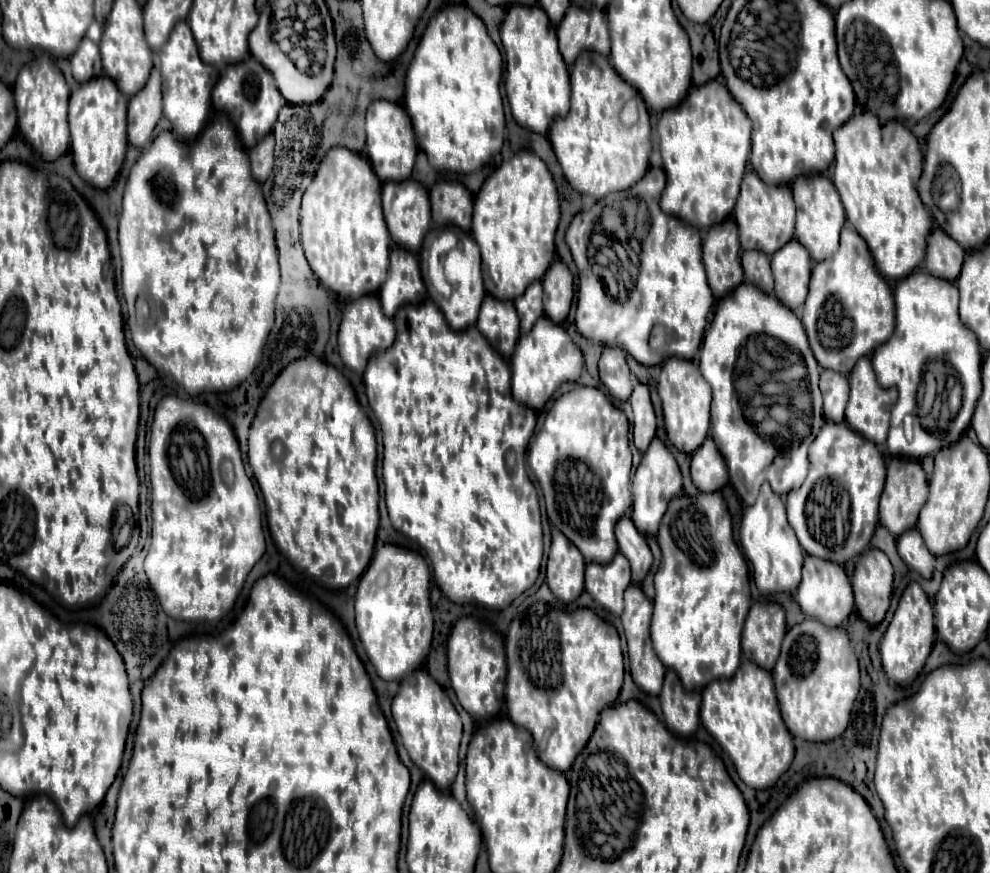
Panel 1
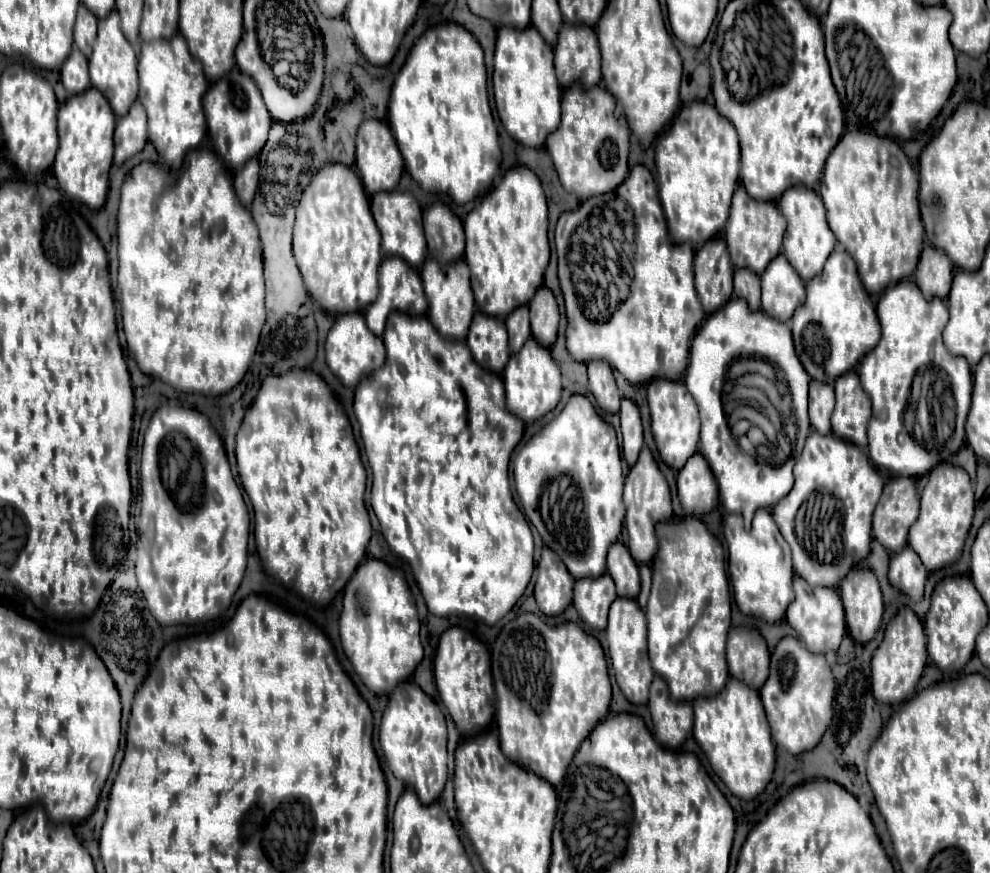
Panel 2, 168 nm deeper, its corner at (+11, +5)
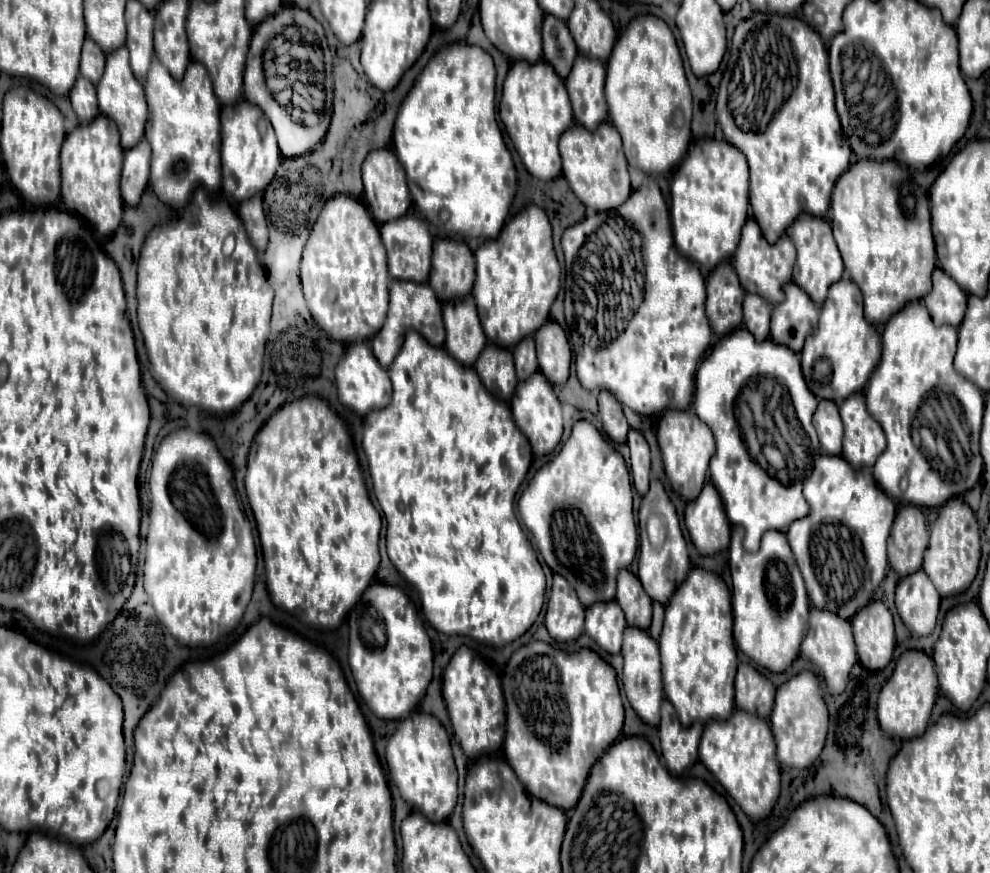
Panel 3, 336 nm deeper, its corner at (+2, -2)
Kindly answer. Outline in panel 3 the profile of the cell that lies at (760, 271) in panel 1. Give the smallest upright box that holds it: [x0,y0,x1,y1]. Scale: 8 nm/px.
[744,293,772,341]

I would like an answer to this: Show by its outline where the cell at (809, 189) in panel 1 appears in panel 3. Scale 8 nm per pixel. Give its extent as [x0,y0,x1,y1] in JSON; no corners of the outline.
[788,213,844,305]

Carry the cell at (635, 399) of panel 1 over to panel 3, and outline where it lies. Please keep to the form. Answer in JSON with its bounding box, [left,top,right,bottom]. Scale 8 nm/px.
[628,429,650,495]

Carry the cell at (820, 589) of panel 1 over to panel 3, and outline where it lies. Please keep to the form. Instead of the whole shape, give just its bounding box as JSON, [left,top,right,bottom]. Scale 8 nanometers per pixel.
[800,607,858,693]

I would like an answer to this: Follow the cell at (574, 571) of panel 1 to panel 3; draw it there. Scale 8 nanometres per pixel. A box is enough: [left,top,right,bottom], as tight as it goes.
[544,573,584,641]

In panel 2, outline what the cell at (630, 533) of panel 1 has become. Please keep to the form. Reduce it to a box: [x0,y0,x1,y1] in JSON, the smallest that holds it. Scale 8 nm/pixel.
[607,542,641,600]

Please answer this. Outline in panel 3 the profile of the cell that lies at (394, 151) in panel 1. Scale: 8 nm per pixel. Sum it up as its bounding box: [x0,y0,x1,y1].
[362,149,410,223]

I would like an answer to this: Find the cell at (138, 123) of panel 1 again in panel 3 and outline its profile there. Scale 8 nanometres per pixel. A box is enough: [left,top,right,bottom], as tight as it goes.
[122,137,152,205]

